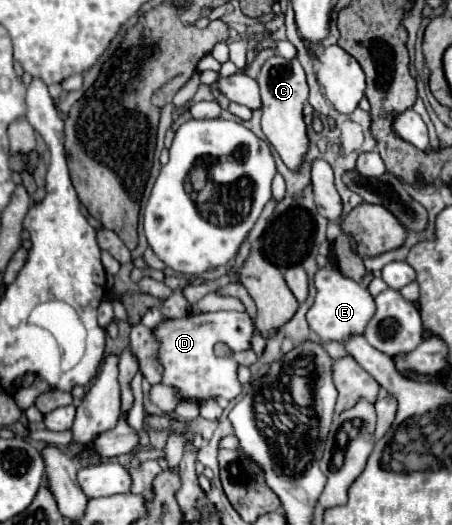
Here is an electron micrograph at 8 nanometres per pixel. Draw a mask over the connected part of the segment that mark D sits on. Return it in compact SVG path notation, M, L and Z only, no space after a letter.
M216 311L202 315L188 315L182 319L170 319L154 329L154 335L160 343L160 363L164 367L164 383L178 387L182 399L206 401L210 397L234 399L240 395L242 385L238 381L236 369L238 363L226 355L216 357L214 345L226 343L232 353L250 349L254 323L248 313L238 311Z

